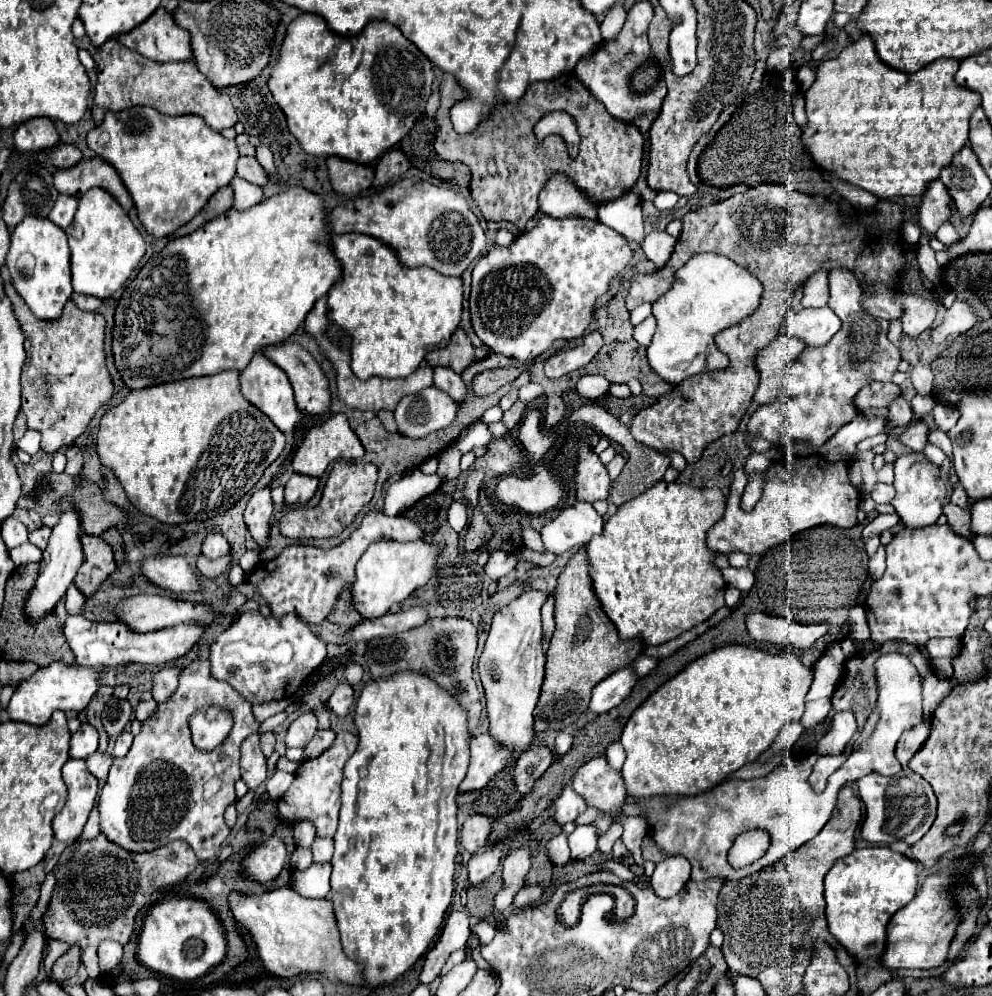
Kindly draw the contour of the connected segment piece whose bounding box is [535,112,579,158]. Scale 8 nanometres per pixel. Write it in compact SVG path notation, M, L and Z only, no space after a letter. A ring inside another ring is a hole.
M551 112L547 114L543 120L537 122L535 126L535 136L537 140L545 140L545 136L561 136L567 144L567 152L569 152L569 158L577 158L577 152L579 152L579 132L577 132L577 126L573 122L573 118L569 118L569 114L565 112Z

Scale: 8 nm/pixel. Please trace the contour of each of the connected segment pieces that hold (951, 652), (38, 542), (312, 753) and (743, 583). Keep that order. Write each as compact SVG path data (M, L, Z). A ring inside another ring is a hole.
M933 638L925 644L929 658L955 658L961 652L961 640L957 638Z
M41 526L41 528L37 528L35 532L31 532L31 534L29 534L29 540L31 540L31 542L37 546L37 548L45 550L45 548L47 548L49 534L51 534L51 528L47 528L47 526Z
M318 730L317 734L311 738L311 742L303 748L304 759L317 758L325 748L329 748L335 740L333 730Z
M723 568L721 570L723 574L723 580L729 584L729 586L735 586L739 588L741 592L749 592L751 586L753 586L753 572L749 568L743 568L743 570L735 570L735 568Z

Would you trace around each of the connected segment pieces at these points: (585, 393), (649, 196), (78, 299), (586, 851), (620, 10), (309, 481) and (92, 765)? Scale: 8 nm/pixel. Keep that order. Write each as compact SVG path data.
M583 376L577 382L577 390L583 398L597 400L599 396L603 396L609 390L609 382L603 376Z
M645 140L644 145L644 153L642 160L642 170L639 176L639 180L637 180L637 184L633 186L633 192L637 192L639 194L639 198L643 198L643 200L653 200L655 198L655 190L651 190L649 186L647 186L646 177L647 177L647 167L649 165L649 140Z
M73 294L71 296L75 300L75 304L81 308L81 310L97 310L101 306L101 300L95 298L95 296L85 296L85 294Z
M591 824L577 826L569 836L569 848L571 848L571 860L585 860L597 850L597 834Z
M615 4L615 6L607 12L605 20L601 22L601 34L603 34L603 40L611 40L611 38L615 38L615 36L619 34L619 30L623 28L625 16L627 16L627 10L625 10L623 4Z
M293 474L291 480L285 484L285 504L287 506L305 506L315 496L319 486L317 478Z
M95 752L93 756L89 756L87 760L87 768L91 774L95 774L99 778L99 782L105 782L107 780L107 774L109 774L109 768L111 768L111 756L109 754L103 754L103 752Z

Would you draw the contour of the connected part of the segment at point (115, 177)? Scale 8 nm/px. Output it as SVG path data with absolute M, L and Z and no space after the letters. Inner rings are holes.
M99 156L81 158L73 168L57 170L53 174L53 184L59 190L59 194L69 194L75 198L81 198L89 188L97 186L107 190L125 210L131 210L133 206L133 200L125 184L121 182L117 170Z

